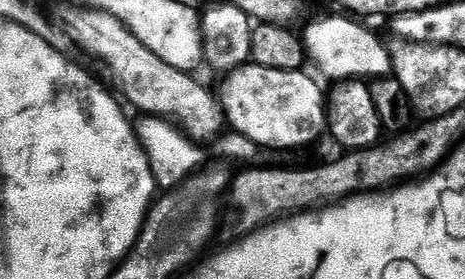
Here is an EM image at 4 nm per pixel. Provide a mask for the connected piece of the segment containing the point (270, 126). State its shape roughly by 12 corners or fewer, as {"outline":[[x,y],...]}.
{"outline":[[254,64],[240,74],[245,135],[305,149],[325,133],[321,85]]}

